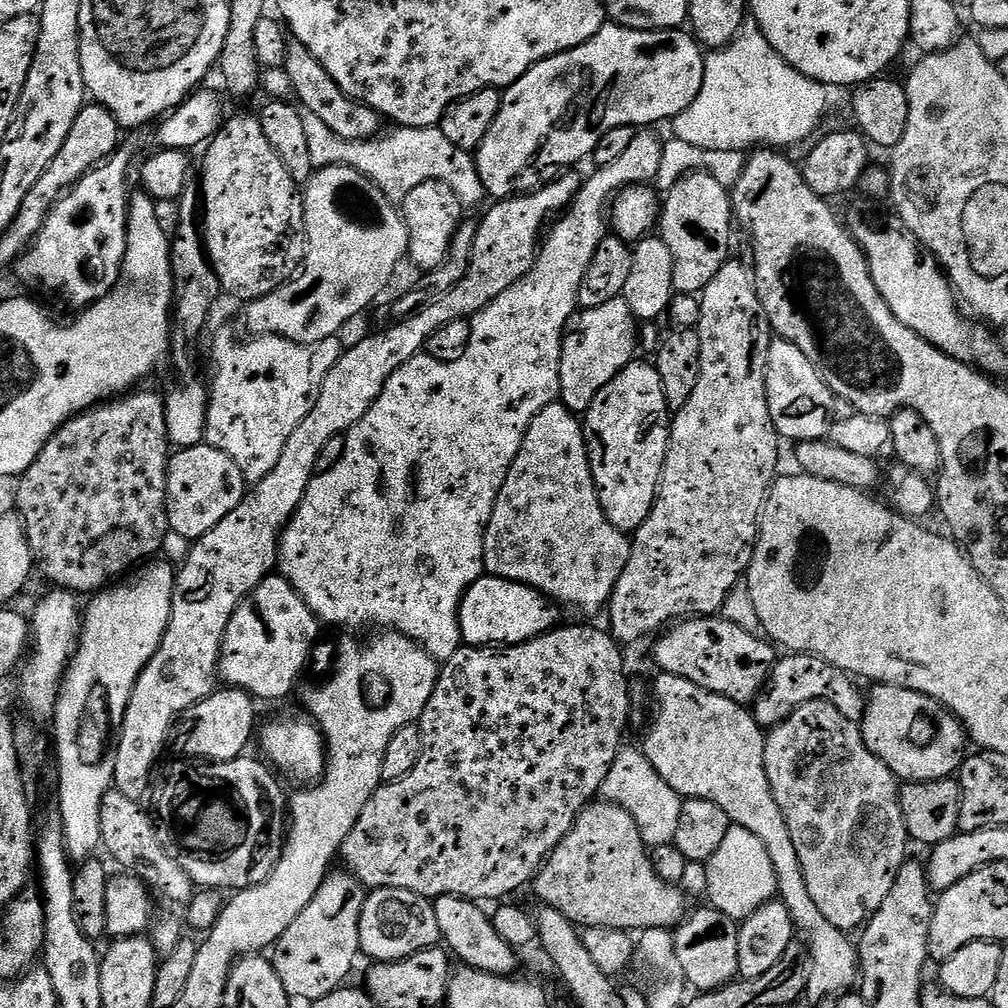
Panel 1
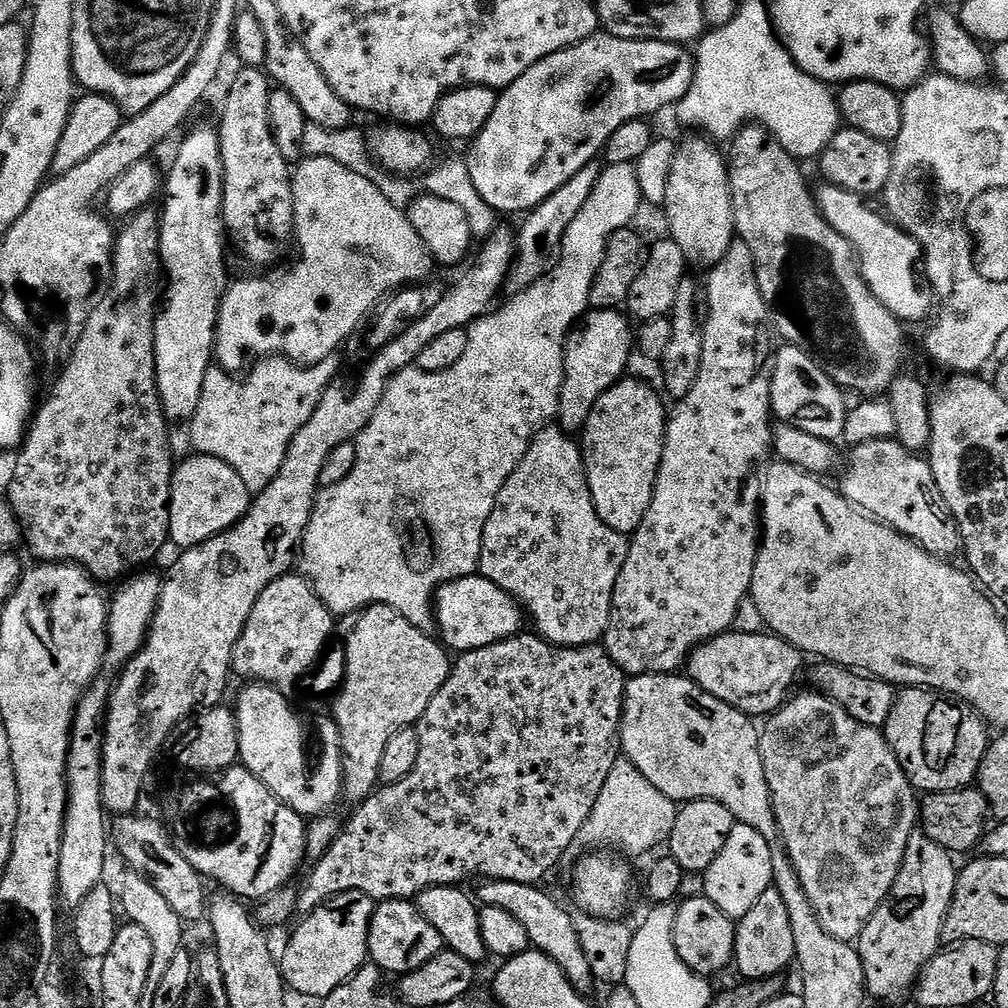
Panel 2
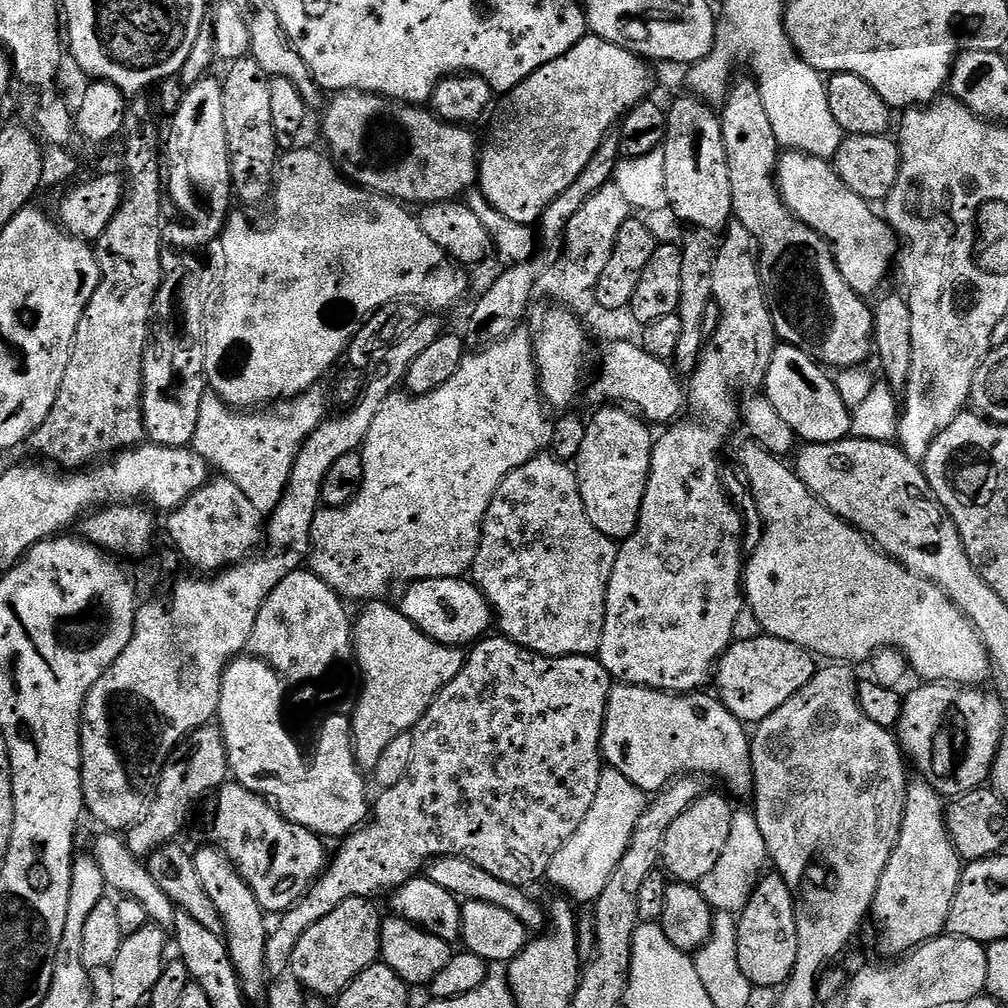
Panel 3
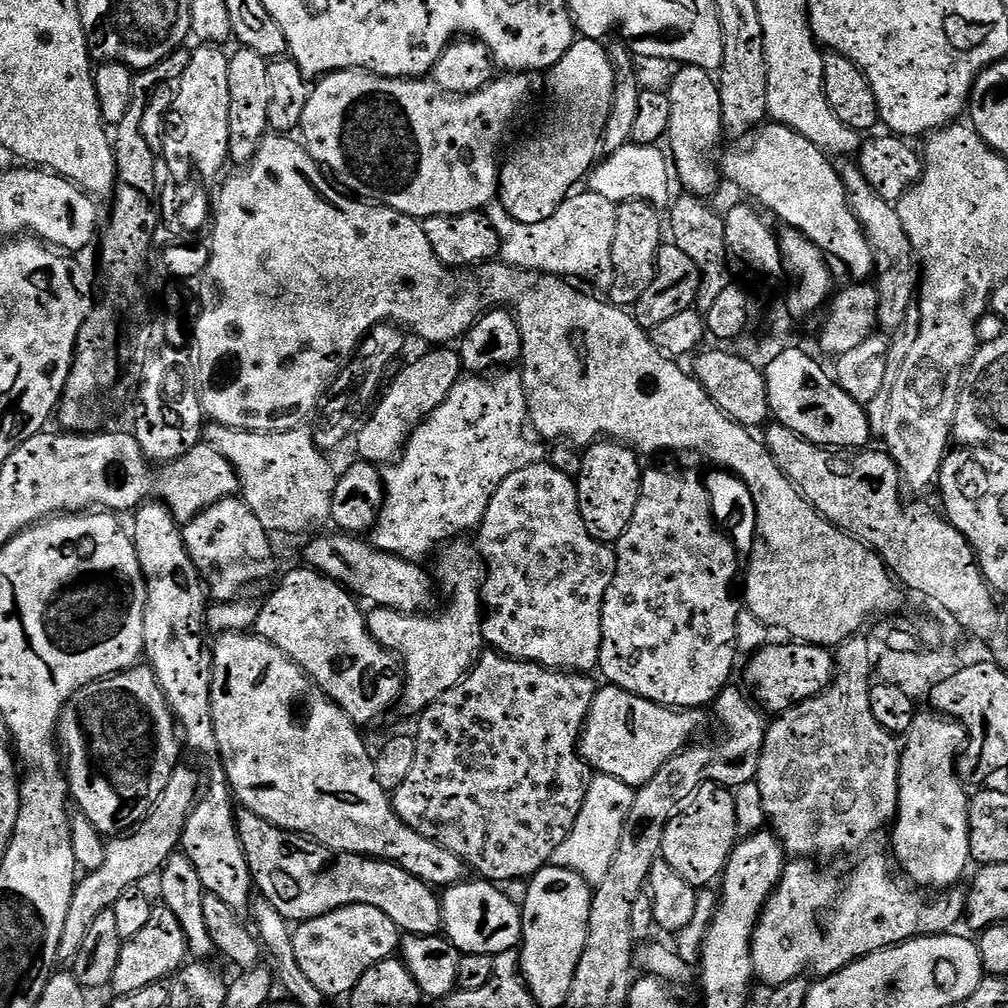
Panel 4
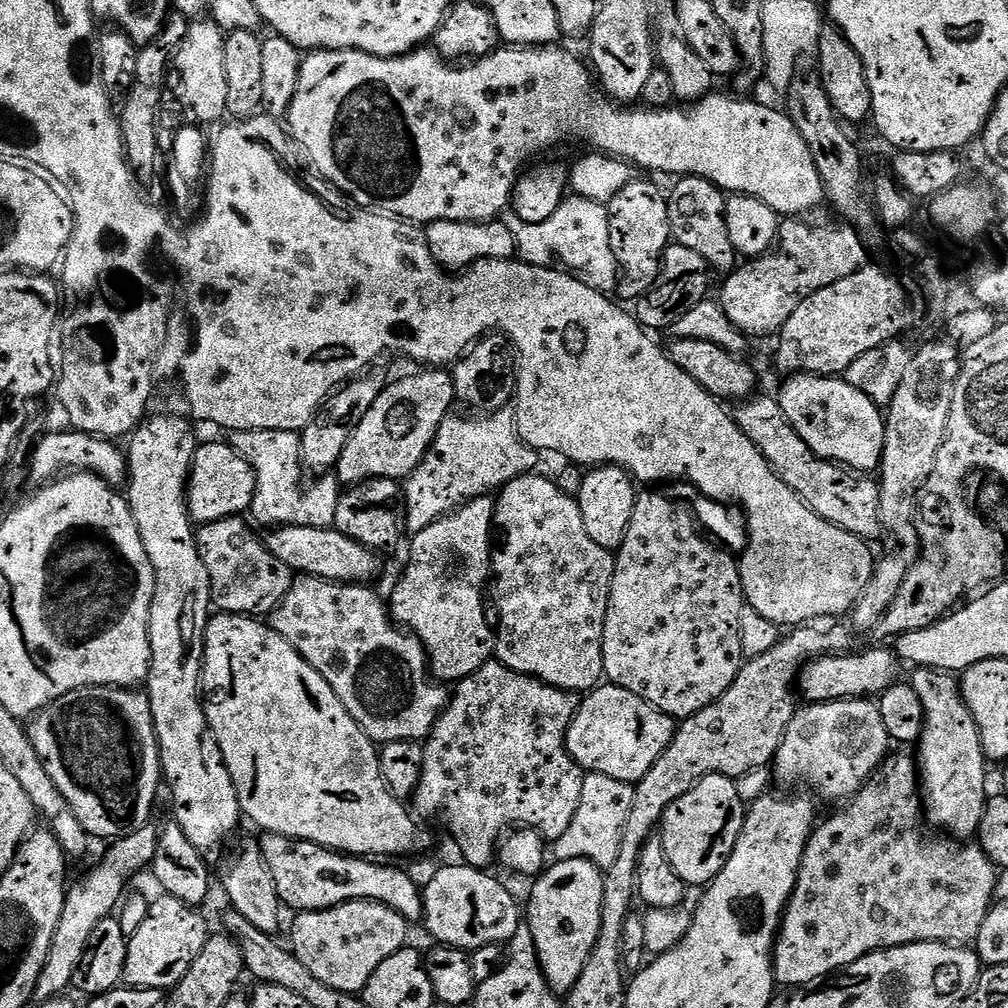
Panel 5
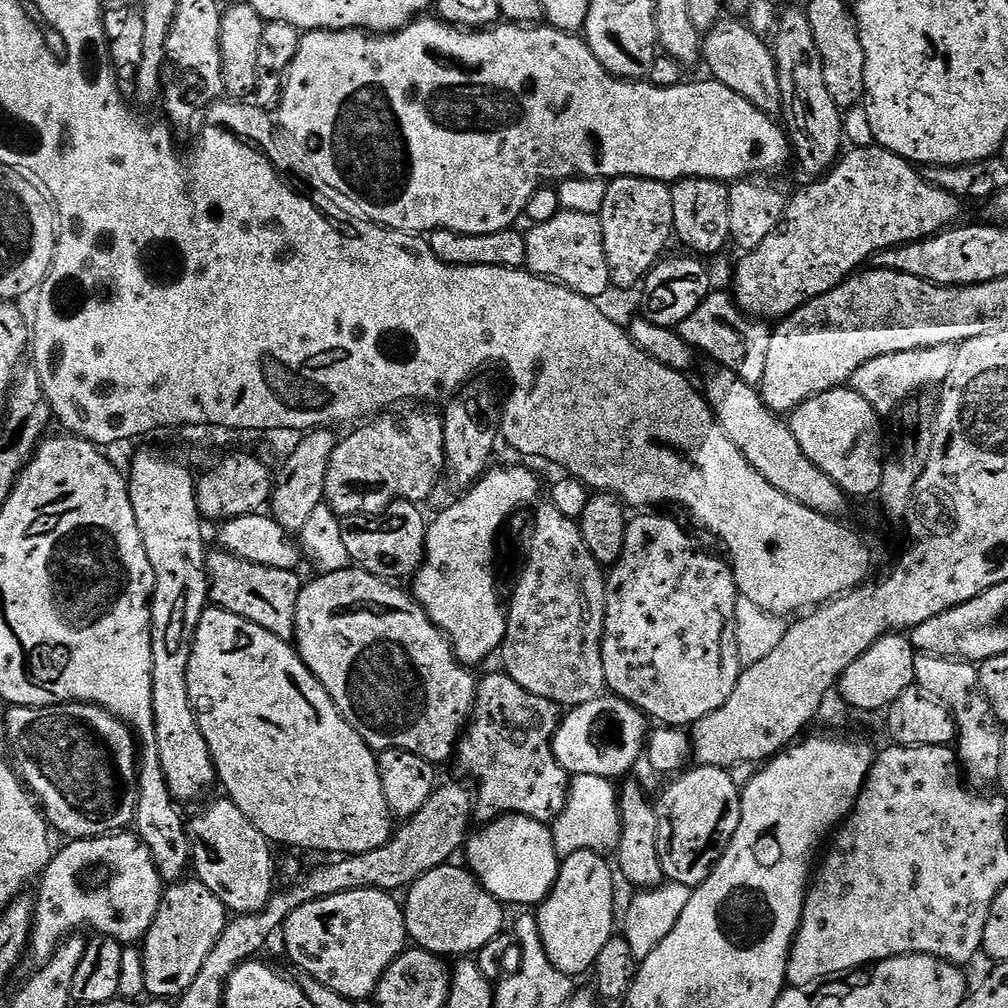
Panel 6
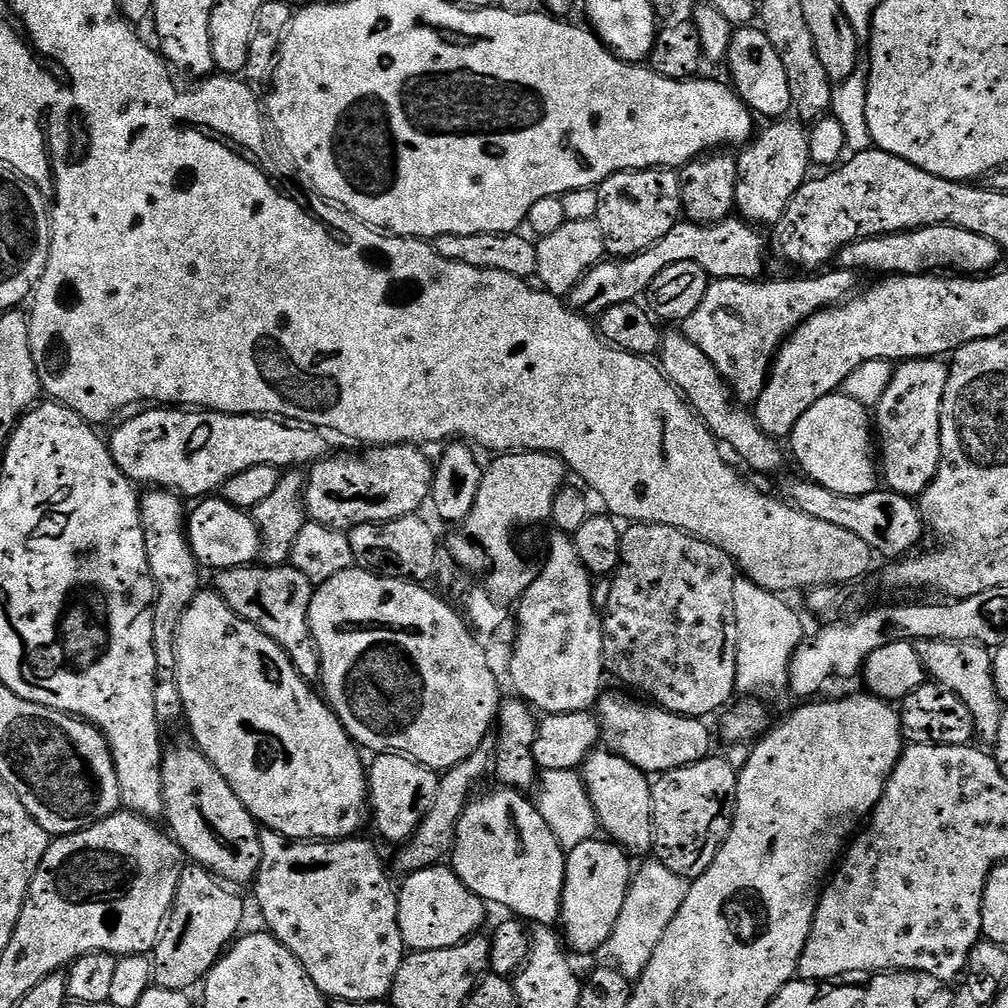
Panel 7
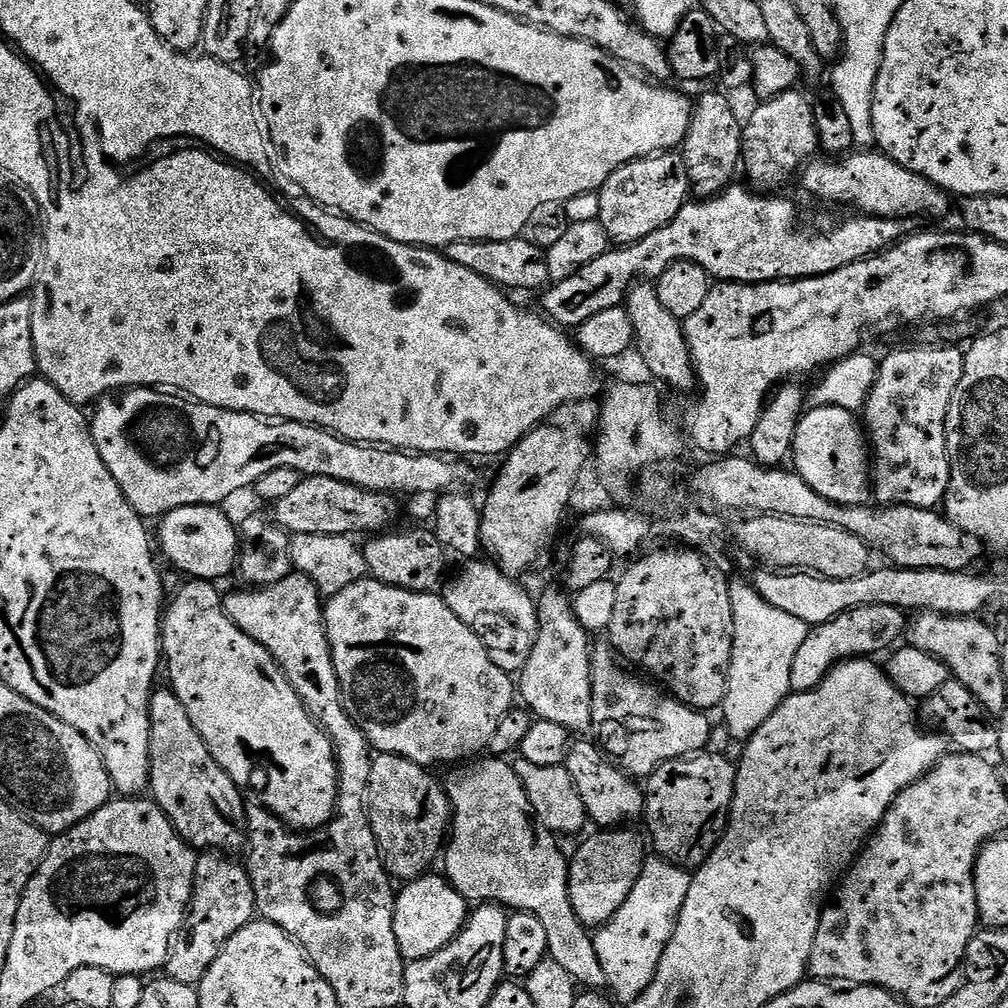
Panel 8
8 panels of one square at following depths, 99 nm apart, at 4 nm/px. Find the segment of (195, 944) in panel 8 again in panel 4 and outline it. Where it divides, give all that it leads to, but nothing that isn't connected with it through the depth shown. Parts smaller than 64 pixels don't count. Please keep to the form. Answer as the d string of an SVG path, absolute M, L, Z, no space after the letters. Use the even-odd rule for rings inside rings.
M153 907L150 922L147 922L138 934L121 943L118 966L114 970L114 978L110 985L111 991L114 990L116 996L125 996L134 994L134 990L142 990L142 986L167 981L185 966L189 956L186 934L178 918L174 918L169 908Z

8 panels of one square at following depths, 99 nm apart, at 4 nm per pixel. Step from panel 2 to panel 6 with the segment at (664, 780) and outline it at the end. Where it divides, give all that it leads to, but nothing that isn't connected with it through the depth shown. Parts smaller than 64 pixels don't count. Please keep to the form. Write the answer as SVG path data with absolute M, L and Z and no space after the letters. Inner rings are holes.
M609 695L577 708L567 709L552 739L554 758L572 776L598 774L624 778L636 763L641 763L650 735L649 721L640 709L619 696Z

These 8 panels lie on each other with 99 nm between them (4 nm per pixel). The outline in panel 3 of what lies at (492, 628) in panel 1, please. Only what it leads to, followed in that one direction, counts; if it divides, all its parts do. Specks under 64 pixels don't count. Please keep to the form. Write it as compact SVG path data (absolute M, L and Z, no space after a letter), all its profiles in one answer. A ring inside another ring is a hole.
M451 576L413 580L405 588L408 589L405 590L404 597L398 601L401 614L410 618L410 622L414 622L422 634L434 638L438 643L471 646L489 635L494 624L492 606L471 579Z

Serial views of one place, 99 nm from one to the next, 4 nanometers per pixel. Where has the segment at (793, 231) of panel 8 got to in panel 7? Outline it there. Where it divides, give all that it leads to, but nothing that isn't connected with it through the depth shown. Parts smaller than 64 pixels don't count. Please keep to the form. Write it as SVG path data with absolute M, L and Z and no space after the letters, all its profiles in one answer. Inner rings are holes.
M729 218L717 224L681 222L674 226L674 230L670 230L670 234L666 234L666 238L662 238L645 252L640 252L637 256L608 258L593 266L577 282L574 290L567 294L566 303L581 316L598 318L606 310L610 310L610 306L622 306L639 301L647 293L654 278L658 278L658 274L662 274L662 270L666 270L670 266L678 266L678 262L694 262L698 266L702 266L702 270L706 270L709 277L718 280L756 280L765 275L765 273L763 274L764 240L756 232L759 231L753 225L739 218ZM939 224L919 228L913 232L899 232L859 240L838 253L834 264L837 269L847 270L853 274L880 272L876 274L919 276L932 274L937 270L955 270L960 274L988 274L999 265L996 263L999 262L1000 256L1002 250L998 242L990 242L990 238L982 238L982 234L970 234L970 230Z

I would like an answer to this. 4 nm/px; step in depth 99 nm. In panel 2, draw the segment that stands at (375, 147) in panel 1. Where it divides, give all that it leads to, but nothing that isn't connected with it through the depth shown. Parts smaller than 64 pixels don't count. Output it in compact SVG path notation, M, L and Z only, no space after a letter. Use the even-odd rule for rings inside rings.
M308 124L306 126L306 134L302 138L304 156L330 158L334 162L338 162L342 166L362 174L367 180L374 182L374 186L378 186L378 190L382 190L382 194L386 194L386 198L390 198L390 202L394 202L394 206L399 208L407 209L414 197L420 193L446 198L446 202L454 202L458 206L462 206L462 214L466 214L466 218L470 222L470 230L474 233L477 241L483 242L487 240L496 231L498 214L488 205L486 198L482 198L482 194L474 187L474 182L470 182L470 170L468 169L467 159L444 160L440 165L437 163L435 166L429 167L419 178L411 180L409 177L388 171L381 167L380 164L374 162L370 155L365 133L363 131L361 133L355 132L354 129L355 127L349 126L343 132L335 132L334 130L326 130L317 124Z

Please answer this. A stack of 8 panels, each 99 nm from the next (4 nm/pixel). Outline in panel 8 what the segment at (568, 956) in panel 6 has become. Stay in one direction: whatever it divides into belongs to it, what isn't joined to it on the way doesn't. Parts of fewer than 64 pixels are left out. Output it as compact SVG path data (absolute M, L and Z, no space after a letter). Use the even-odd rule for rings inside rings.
M600 830L592 836L576 852L576 857L571 857L568 866L568 897L574 906L574 914L584 924L585 929L596 930L607 924L610 918L630 898L630 890L634 890L634 882L638 882L638 874L642 870L646 859L644 844L635 836L632 830Z

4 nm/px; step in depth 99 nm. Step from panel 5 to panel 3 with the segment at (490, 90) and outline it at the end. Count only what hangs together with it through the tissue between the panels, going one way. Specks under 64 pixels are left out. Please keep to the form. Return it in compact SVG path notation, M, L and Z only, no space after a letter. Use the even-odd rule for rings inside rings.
M373 92L335 93L327 101L323 112L324 136L328 139L327 151L331 159L349 181L369 192L391 196L393 200L408 206L423 206L439 200L456 200L477 183L481 145L471 127L447 124L427 107L404 104ZM785 151L779 157L774 175L776 187L780 189L780 196L784 199L786 207L832 245L832 250L836 254L836 265L838 270L842 270L842 278L846 278L846 286L850 286L850 290L865 298L871 297L871 292L879 293L880 283L888 276L888 267L896 256L896 244L898 245L898 237L889 228L887 219L877 209L876 213L872 209L875 207L869 201L854 194L854 190L850 190L850 186L846 186L846 182L838 178L835 167L829 161L817 156L805 152Z

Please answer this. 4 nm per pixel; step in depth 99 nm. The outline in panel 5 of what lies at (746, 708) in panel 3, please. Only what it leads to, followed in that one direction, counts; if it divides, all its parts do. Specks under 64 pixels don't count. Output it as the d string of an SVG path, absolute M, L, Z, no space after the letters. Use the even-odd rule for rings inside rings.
M872 648L869 652L864 652L861 656L848 656L849 654L829 654L826 656L818 656L815 657L809 664L805 664L803 668L800 670L800 675L798 677L798 688L802 693L804 691L805 701L808 704L825 704L826 702L830 702L831 700L855 700L857 698L876 698L879 697L881 692L885 692L887 688L890 686L894 686L901 679L900 676L900 664L896 661L896 656L891 652L888 648Z

